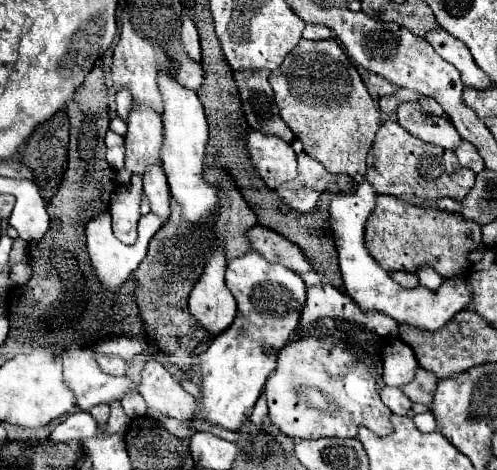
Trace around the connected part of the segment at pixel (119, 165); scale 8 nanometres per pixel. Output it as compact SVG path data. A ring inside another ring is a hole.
M115 146L112 148L107 148L106 150L106 160L108 164L115 170L120 170L123 168L125 163L125 151L124 146Z

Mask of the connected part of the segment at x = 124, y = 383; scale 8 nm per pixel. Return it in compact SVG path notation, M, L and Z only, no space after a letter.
M73 346L73 348L65 350L65 354L63 354L63 376L65 376L65 382L71 386L71 390L75 390L77 406L83 412L89 412L93 406L99 406L99 404L121 402L127 392L139 390L139 382L135 378L105 374L99 368L99 364L97 364L95 356L91 354L91 350L89 348L79 348L79 346Z

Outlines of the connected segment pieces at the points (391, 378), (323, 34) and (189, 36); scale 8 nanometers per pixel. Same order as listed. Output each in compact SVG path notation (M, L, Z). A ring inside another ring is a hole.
M395 340L395 344L389 344L383 350L383 380L385 380L385 384L403 386L403 384L411 382L415 370L417 370L417 358L405 342Z
M305 26L305 38L307 40L327 40L331 38L331 30L327 30L325 26Z
M191 18L183 20L181 26L181 42L189 54L189 58L193 58L195 62L201 60L201 48L199 48L199 34L195 30L195 24L191 22Z

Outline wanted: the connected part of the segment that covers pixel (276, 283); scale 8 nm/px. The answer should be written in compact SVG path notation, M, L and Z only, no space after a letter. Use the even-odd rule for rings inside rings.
M249 250L243 256L237 256L227 262L225 284L237 300L237 318L231 328L219 334L211 346L199 356L199 372L201 372L201 396L195 400L193 418L203 418L211 426L221 426L227 430L241 430L245 420L251 416L255 402L263 392L263 384L267 376L275 370L275 350L285 346L301 318L303 302L305 302L305 282L301 276L281 264L269 264L259 252Z

